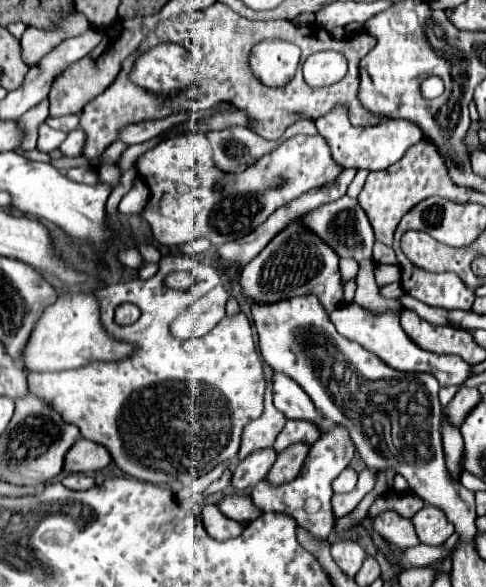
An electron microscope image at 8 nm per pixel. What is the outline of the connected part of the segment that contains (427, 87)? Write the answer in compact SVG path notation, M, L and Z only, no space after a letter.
M427 77L423 81L423 97L425 99L435 99L443 93L443 81L439 77Z

